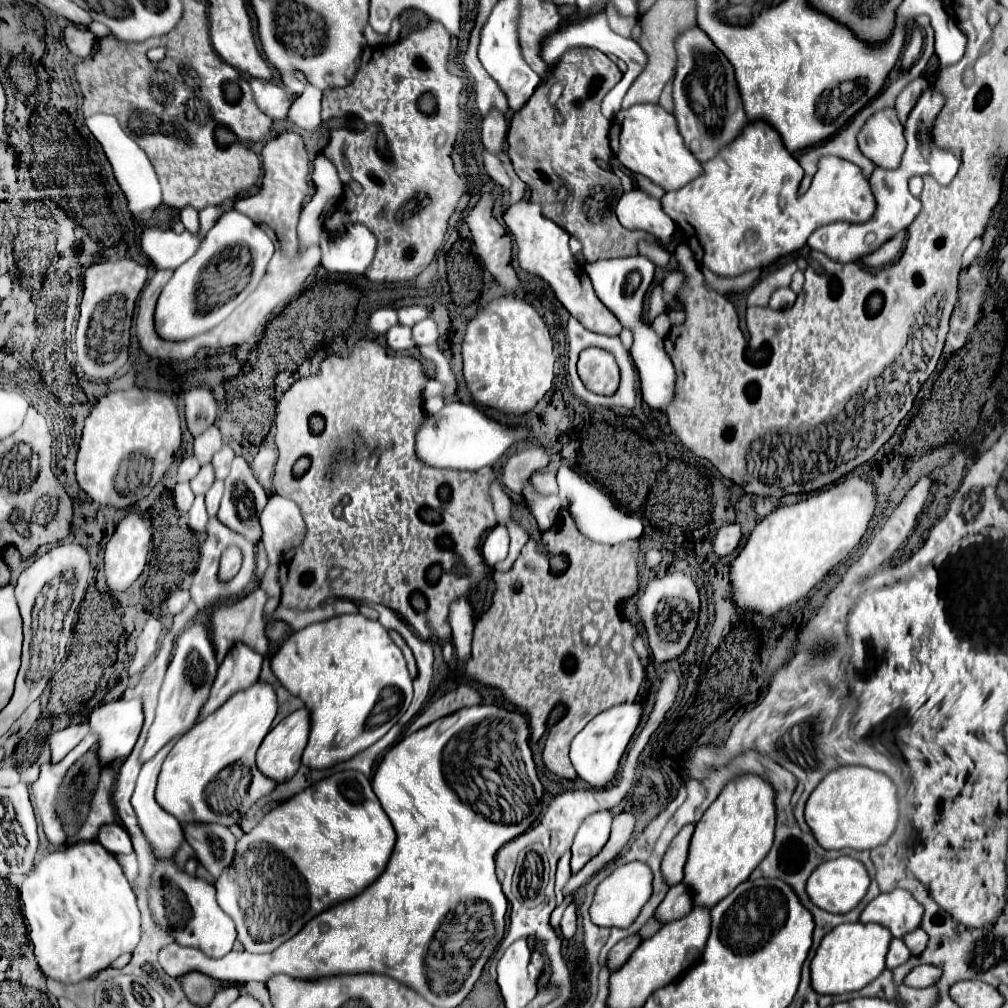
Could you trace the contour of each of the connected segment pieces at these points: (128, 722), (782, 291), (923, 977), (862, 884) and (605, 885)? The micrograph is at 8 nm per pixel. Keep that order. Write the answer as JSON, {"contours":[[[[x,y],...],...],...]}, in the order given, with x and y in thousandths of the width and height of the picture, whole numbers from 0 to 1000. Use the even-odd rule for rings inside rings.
{"contours":[[[[140,692],[116,698],[116,694],[100,698],[88,710],[88,722],[98,730],[98,758],[106,760],[116,752],[128,750],[142,722]]],[[[773,286],[765,292],[763,298],[763,306],[773,308],[773,306],[783,306],[789,300],[789,290],[785,286]]],[[[910,958],[900,966],[898,976],[906,978],[906,980],[920,980],[920,978],[928,978],[928,974],[932,970],[934,970],[934,960],[930,960],[930,958]]],[[[834,849],[828,853],[820,853],[816,855],[801,873],[801,887],[807,893],[807,897],[811,897],[813,901],[826,905],[826,907],[840,907],[842,903],[846,903],[856,889],[860,887],[864,877],[862,865],[856,859],[856,855],[844,851],[844,849]]],[[[624,855],[614,859],[608,867],[604,867],[590,883],[590,891],[586,897],[586,913],[592,919],[612,919],[622,921],[630,915],[636,901],[642,897],[644,889],[648,887],[648,865],[640,855]]]]}

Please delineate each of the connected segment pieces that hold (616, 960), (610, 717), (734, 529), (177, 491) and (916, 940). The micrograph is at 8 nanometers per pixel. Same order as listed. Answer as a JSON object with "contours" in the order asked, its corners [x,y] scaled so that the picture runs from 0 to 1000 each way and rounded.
{"contours":[[[[628,927],[628,929],[622,929],[620,933],[616,933],[614,937],[610,937],[602,948],[602,958],[608,960],[608,962],[614,962],[622,950],[628,946],[628,942],[636,937],[636,929],[634,927]]],[[[636,696],[612,698],[592,708],[566,736],[566,756],[568,756],[572,770],[580,774],[584,780],[602,780],[610,772],[616,750],[620,748],[620,742],[630,728],[636,716],[636,710],[638,710]]],[[[721,520],[715,522],[707,534],[707,548],[711,552],[723,552],[725,548],[731,546],[733,538],[735,538],[737,530],[735,530],[735,522],[733,520]]],[[[175,480],[171,487],[172,496],[174,496],[174,502],[178,508],[186,509],[193,496],[193,490],[189,488],[188,480]]],[[[910,921],[904,927],[900,927],[896,931],[896,935],[902,938],[902,942],[904,942],[906,948],[912,948],[918,942],[918,937],[922,935],[922,929],[916,925],[916,921]]]]}

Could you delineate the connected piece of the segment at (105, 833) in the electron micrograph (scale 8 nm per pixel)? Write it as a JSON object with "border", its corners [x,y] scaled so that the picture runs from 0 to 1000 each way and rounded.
{"border":[[[104,817],[98,823],[98,835],[110,845],[110,847],[130,847],[130,831],[126,823],[120,817]]]}

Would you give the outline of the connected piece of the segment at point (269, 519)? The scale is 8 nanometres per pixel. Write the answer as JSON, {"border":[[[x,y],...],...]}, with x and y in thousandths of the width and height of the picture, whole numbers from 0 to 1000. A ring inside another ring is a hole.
{"border":[[[271,490],[259,508],[259,524],[267,558],[277,558],[279,550],[297,542],[303,532],[297,502],[277,490]]]}

